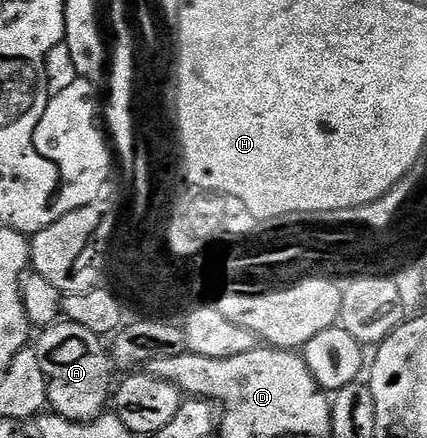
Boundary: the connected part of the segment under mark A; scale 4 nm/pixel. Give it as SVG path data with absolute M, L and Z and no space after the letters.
M57 322L35 337L34 347L48 383L48 402L55 415L67 420L94 420L109 407L114 392L114 365L109 349L98 334L71 322Z

